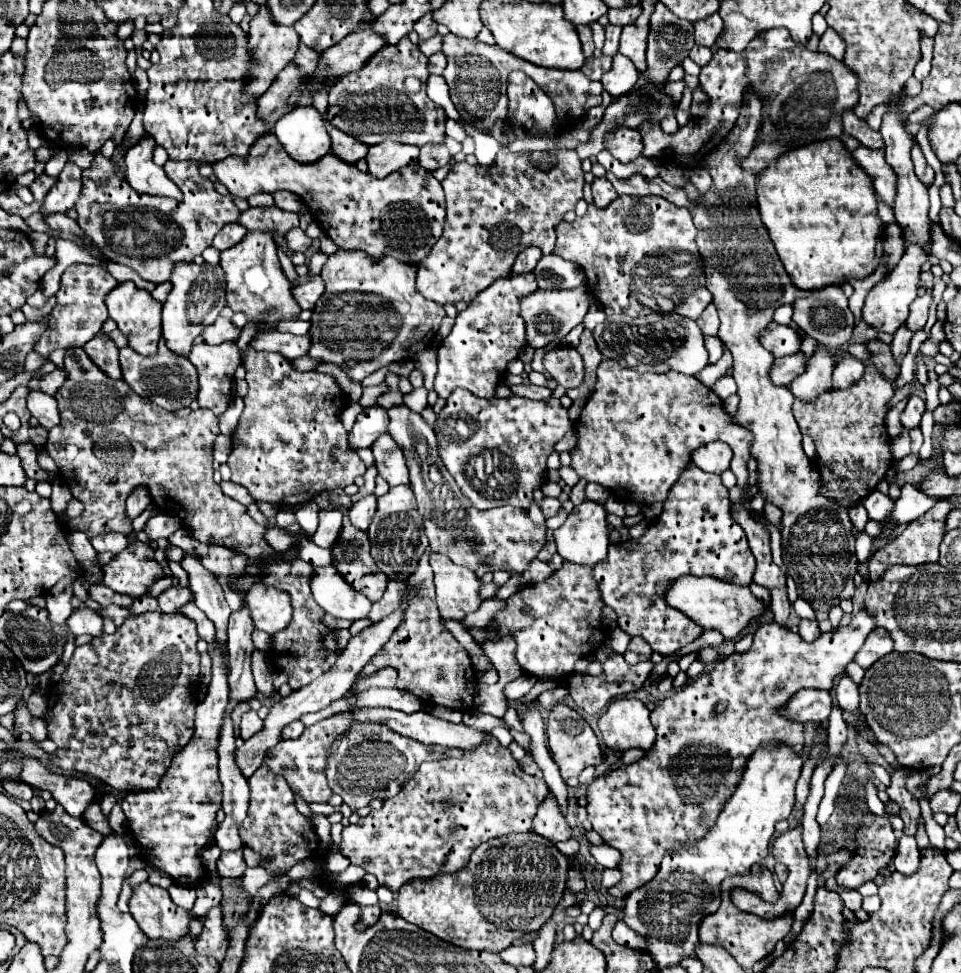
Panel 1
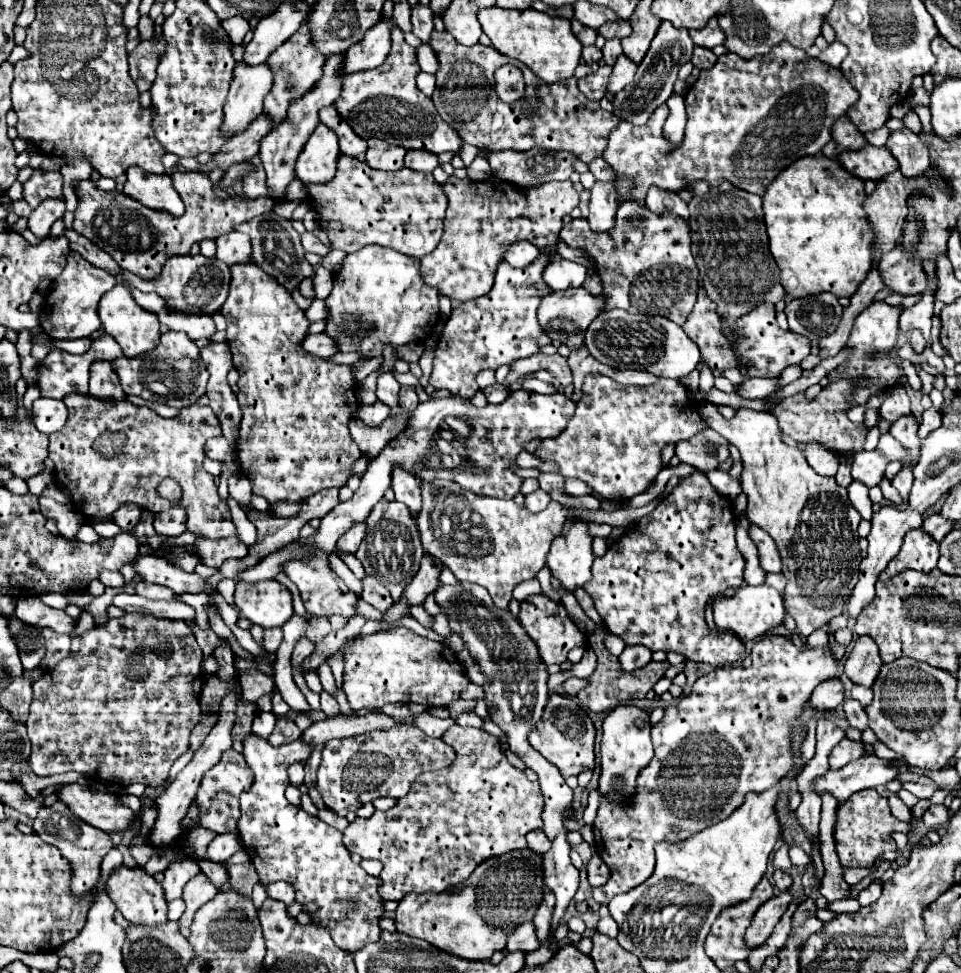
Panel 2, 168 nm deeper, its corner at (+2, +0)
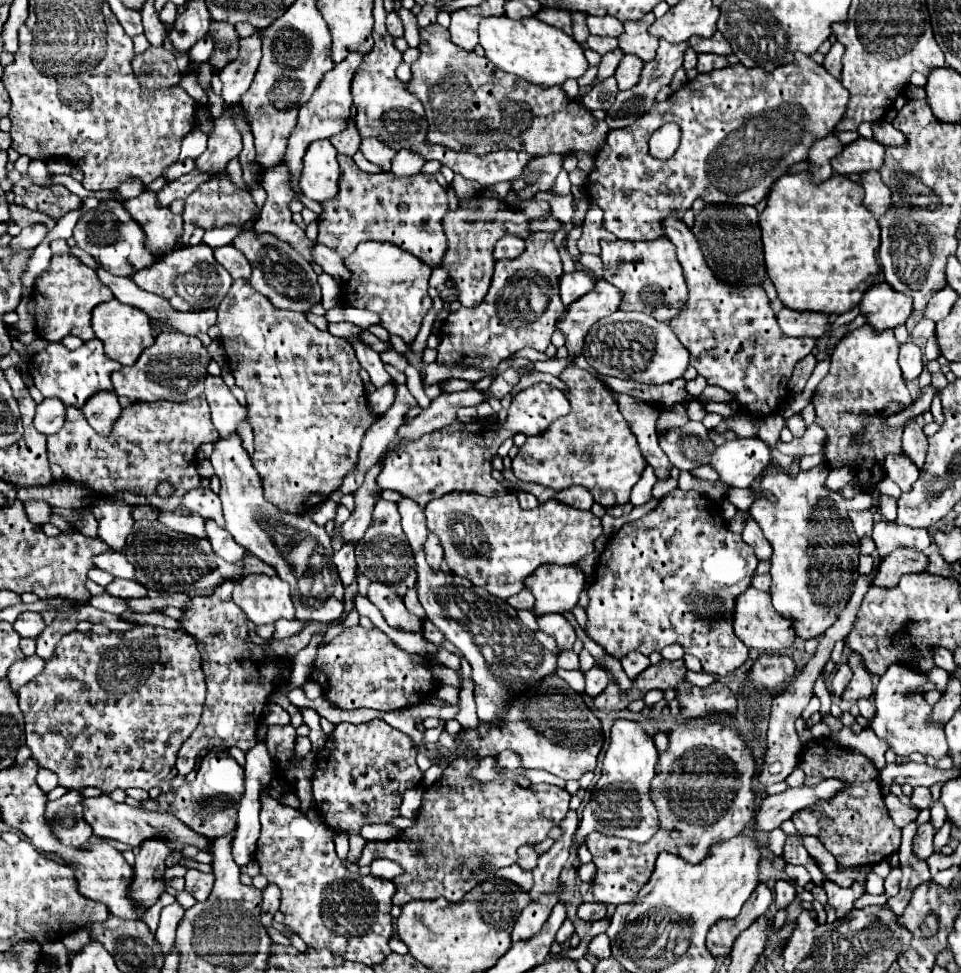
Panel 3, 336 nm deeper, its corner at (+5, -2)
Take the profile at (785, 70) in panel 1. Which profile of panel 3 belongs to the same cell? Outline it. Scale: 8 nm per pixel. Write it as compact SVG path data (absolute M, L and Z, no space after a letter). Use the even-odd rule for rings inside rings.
M798 53L792 63L774 71L762 71L760 67L748 69L736 63L712 73L698 73L694 81L688 81L666 101L654 103L654 107L630 127L608 131L608 139L596 155L596 169L588 177L588 195L592 203L604 209L604 227L614 231L618 239L628 241L658 239L664 235L660 221L672 215L672 211L686 211L696 197L702 197L706 203L758 205L776 181L776 169L778 177L782 177L790 165L806 159L806 151L810 151L816 139L834 131L846 113L848 97L846 87L842 87L836 77L802 53ZM672 121L682 129L682 145L672 159L658 161L648 153L648 139L654 129Z

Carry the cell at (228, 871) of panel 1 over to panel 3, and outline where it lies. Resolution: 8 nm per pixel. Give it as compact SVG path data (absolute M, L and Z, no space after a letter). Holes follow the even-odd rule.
M188 869L184 879L186 879L186 891L190 891L196 897L196 901L206 901L208 899L208 895L212 891L212 883L214 883L212 873L202 873L198 869Z

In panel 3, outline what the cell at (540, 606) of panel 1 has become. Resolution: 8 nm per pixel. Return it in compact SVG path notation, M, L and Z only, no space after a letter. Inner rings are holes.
M542 615L542 619L536 619L536 621L538 621L540 631L544 631L546 635L556 639L560 651L572 649L574 641L576 641L576 633L562 615Z

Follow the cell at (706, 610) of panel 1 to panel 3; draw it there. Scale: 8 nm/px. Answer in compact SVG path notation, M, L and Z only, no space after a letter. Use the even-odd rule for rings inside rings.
M748 587L734 603L734 615L732 615L732 625L736 635L744 641L746 647L758 649L764 653L776 653L782 649L788 649L794 643L794 627L792 621L782 617L778 611L774 611L770 603L770 593L758 591L754 587Z

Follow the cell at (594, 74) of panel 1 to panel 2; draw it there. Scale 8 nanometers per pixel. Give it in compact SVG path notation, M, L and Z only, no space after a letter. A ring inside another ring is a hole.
M601 65L595 73L589 73L587 77L579 79L579 91L591 101L601 101L607 95L609 75L611 75L611 67Z

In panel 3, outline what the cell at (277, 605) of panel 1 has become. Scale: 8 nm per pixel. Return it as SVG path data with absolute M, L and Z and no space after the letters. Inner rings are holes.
M244 575L234 587L232 599L256 625L276 623L278 619L294 619L290 585L280 577Z

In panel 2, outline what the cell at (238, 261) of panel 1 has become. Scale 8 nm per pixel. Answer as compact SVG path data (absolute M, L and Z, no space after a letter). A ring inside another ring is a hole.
M253 263L233 265L231 275L229 297L223 303L221 313L227 319L227 345L233 355L233 365L239 371L237 399L243 409L237 441L239 461L241 469L253 471L253 493L265 497L273 505L277 501L301 503L321 489L343 487L349 479L353 461L361 455L347 427L359 407L353 367L331 363L301 347L309 329L309 319L287 289L281 289L273 277Z

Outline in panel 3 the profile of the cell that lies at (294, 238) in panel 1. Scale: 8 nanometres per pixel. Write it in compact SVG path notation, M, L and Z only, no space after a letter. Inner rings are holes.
M314 243L312 255L314 255L314 263L320 265L324 273L336 277L336 279L342 281L342 283L350 277L350 271L344 267L342 257L340 257L336 251L330 251L328 247L322 247L320 243Z

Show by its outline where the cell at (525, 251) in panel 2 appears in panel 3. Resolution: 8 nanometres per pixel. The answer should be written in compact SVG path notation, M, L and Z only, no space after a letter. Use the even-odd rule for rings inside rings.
M506 235L502 237L496 247L494 247L494 259L500 261L500 259L516 259L518 255L522 255L522 251L526 249L524 245L526 241L524 239L518 239L514 235Z

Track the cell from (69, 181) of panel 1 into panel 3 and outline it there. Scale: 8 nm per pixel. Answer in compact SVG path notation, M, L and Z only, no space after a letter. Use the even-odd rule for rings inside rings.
M34 223L22 229L20 235L16 235L12 239L12 249L14 251L26 251L26 249L34 249L36 245L42 243L42 239L48 235L48 227L44 223Z

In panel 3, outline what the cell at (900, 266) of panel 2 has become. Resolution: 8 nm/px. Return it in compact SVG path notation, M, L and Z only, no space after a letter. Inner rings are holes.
M884 281L866 291L860 303L860 311L868 317L868 323L874 329L892 329L900 323L906 323L912 313L912 299L908 295L892 291L892 287Z

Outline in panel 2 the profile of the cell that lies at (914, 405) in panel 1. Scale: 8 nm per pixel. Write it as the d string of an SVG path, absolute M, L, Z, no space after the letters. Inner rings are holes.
M899 417L893 425L891 425L891 435L907 449L907 455L901 457L901 465L903 467L915 467L919 461L919 437L917 437L917 429L919 429L919 419L917 417Z

